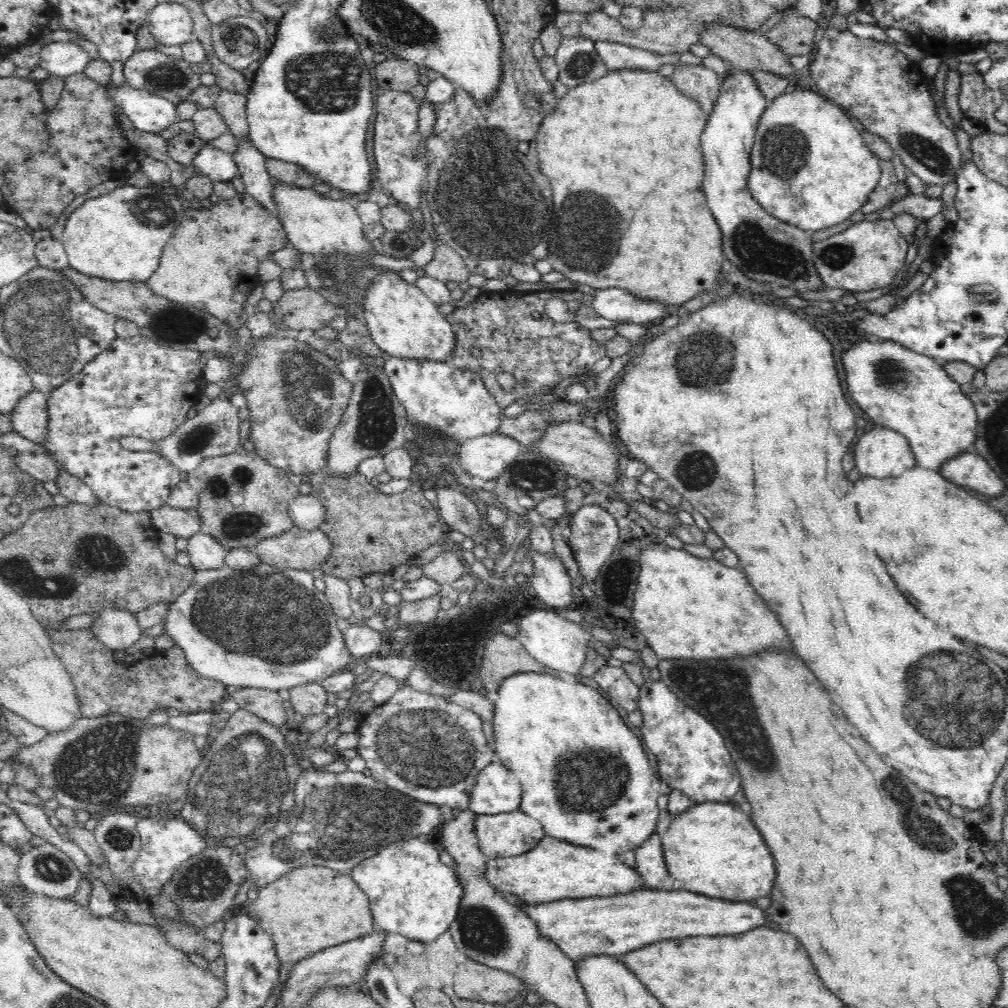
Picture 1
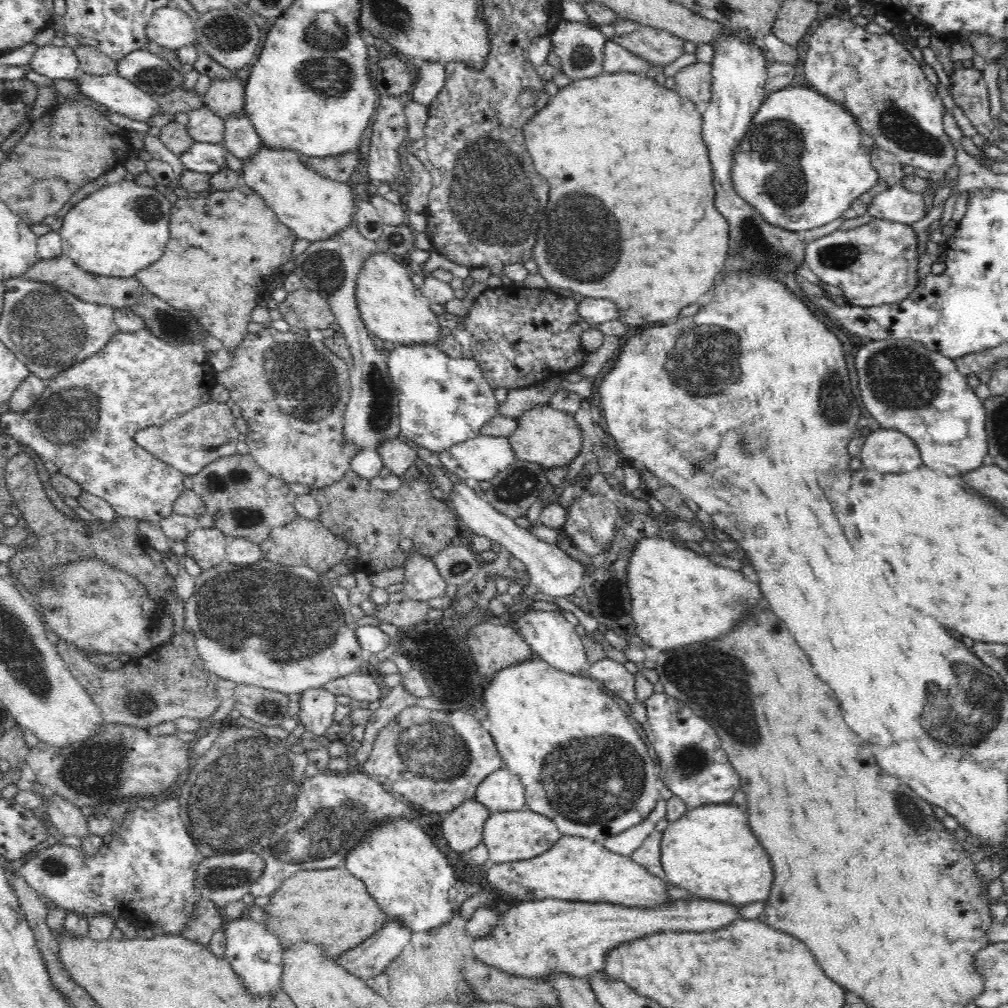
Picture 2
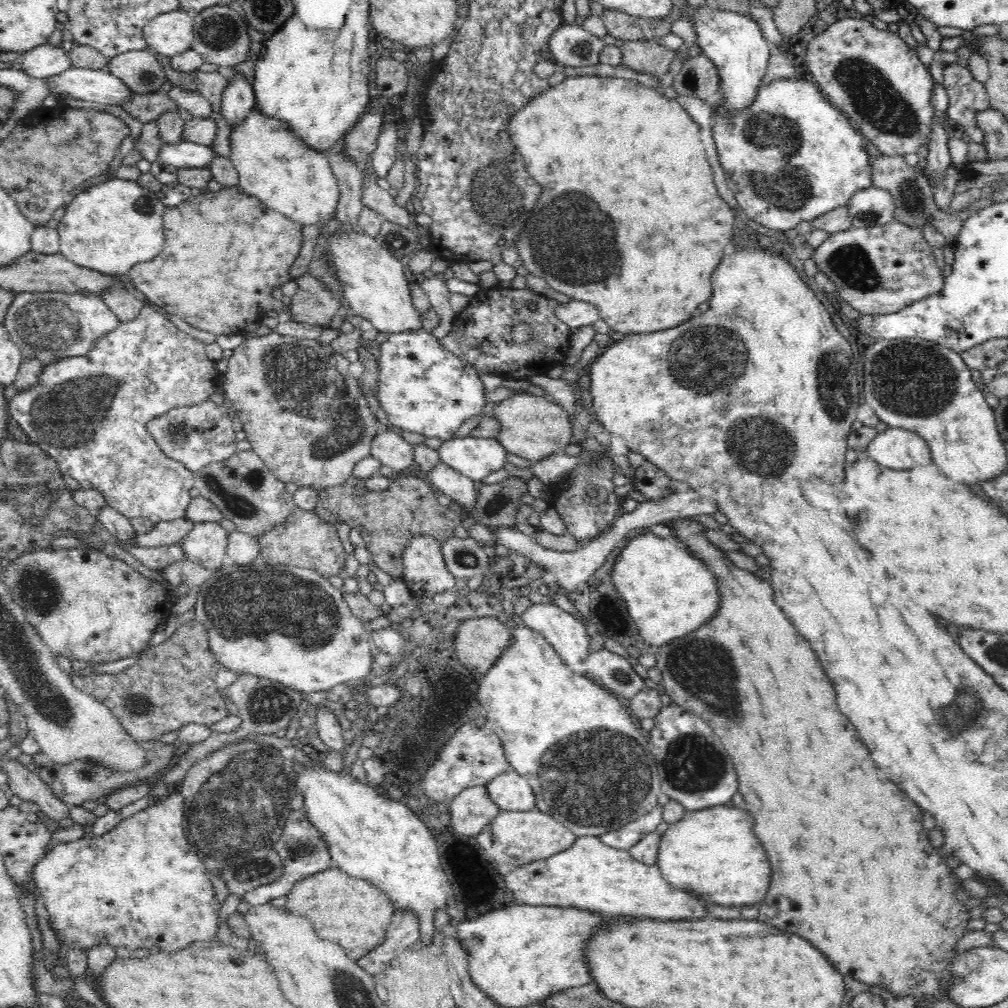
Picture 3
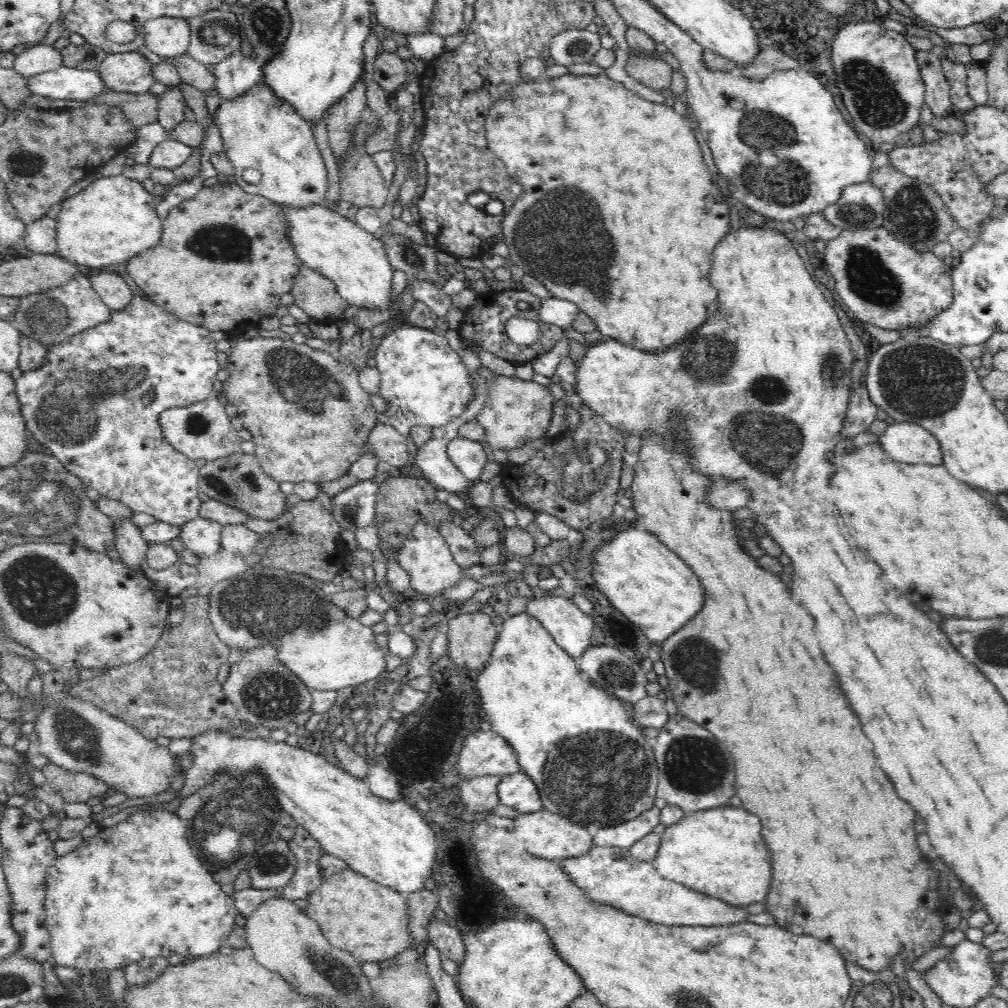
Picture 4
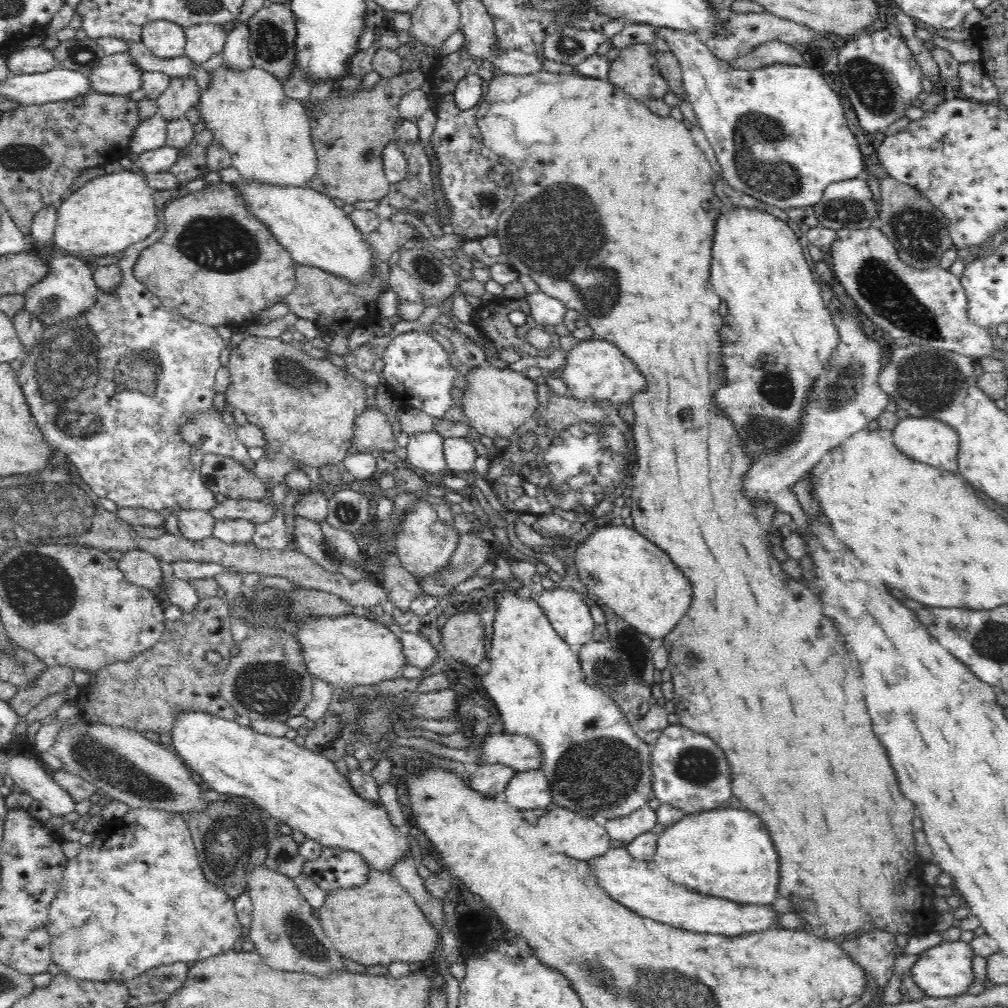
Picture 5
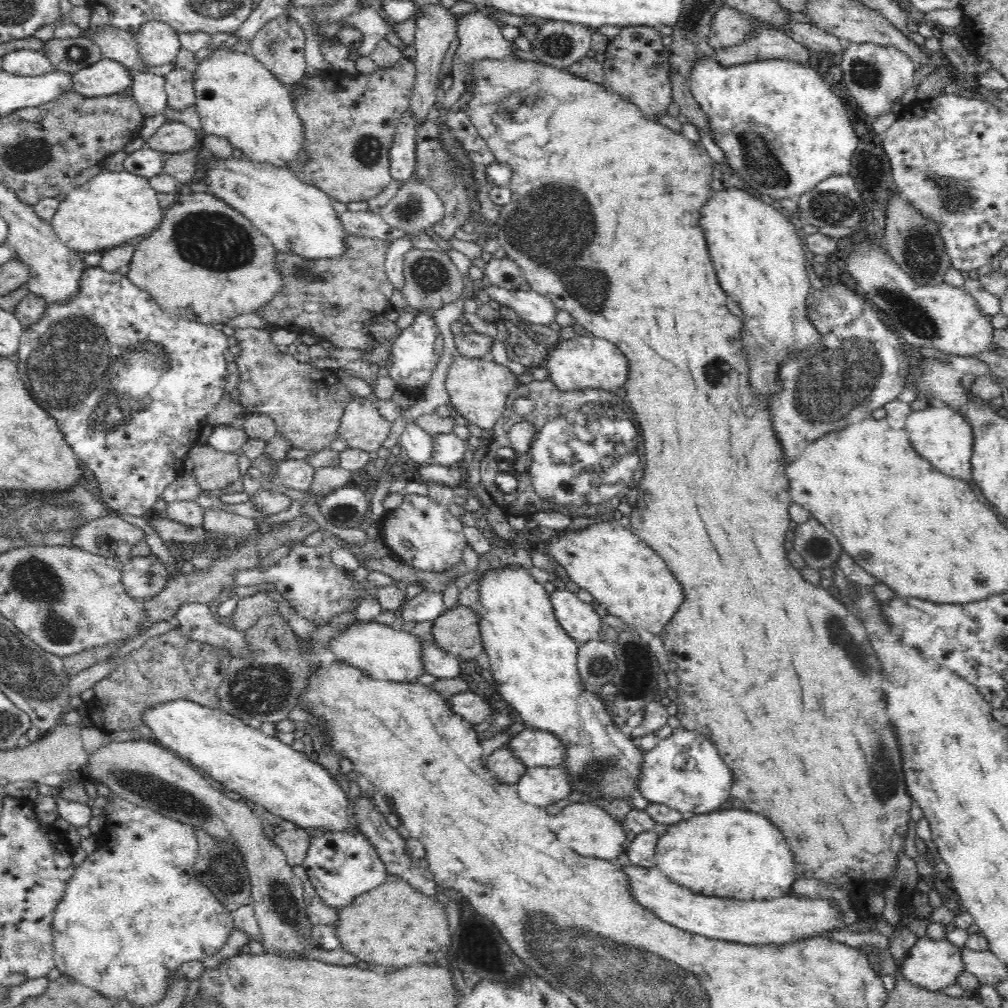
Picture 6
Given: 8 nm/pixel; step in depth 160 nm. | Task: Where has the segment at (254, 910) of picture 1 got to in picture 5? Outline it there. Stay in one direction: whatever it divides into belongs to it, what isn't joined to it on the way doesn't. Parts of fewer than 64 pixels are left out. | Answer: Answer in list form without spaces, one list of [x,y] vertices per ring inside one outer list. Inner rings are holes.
[[[368,872],[368,880],[354,888],[336,889],[326,893],[324,904],[318,909],[318,920],[323,932],[336,944],[344,958],[366,966],[386,965],[392,962],[422,962],[438,946],[438,934],[430,921],[420,912],[412,895],[390,873]]]

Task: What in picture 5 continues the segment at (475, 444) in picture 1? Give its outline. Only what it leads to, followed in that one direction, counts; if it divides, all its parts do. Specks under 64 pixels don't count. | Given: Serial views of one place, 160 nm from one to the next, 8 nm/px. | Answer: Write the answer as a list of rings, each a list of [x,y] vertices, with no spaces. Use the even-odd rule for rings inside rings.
[[[465,437],[446,438],[443,450],[452,473],[470,477],[471,471],[475,469],[474,463],[479,457],[474,446]]]

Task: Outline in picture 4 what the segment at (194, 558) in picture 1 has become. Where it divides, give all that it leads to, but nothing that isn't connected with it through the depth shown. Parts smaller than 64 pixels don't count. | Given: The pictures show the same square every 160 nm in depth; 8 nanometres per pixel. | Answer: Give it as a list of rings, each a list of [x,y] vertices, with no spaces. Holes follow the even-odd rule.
[[[200,516],[181,526],[177,543],[190,549],[199,558],[214,556],[221,546],[223,524]]]

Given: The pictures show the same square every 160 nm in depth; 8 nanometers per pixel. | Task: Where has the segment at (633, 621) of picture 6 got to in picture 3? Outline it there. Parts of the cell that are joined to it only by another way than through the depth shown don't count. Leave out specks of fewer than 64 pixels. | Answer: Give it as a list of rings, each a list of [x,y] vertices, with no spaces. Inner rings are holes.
[[[648,532],[629,540],[618,554],[616,564],[612,568],[612,583],[622,595],[639,635],[648,646],[662,647],[676,638],[696,632],[696,628],[702,628],[708,620],[712,620],[712,616],[716,616],[716,608],[720,606],[720,590],[716,576],[708,570],[706,563],[702,563],[702,560],[698,560],[698,557],[694,557],[686,548],[680,546],[672,535],[661,538]]]

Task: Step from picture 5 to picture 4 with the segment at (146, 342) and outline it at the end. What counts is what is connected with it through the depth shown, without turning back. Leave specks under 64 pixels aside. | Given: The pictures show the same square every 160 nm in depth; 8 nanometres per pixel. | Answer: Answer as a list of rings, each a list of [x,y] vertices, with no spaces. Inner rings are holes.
[[[200,172],[192,181],[177,182],[170,186],[157,203],[157,213],[160,220],[169,215],[169,210],[178,206],[182,201],[192,198],[201,188],[206,178],[214,178],[218,172]],[[140,295],[132,296],[131,304],[124,310],[114,312],[109,322],[90,328],[69,342],[48,349],[44,363],[40,368],[30,370],[16,381],[15,393],[20,403],[22,416],[25,418],[27,430],[38,443],[42,443],[60,463],[62,463],[72,474],[75,474],[87,488],[98,490],[101,496],[118,500],[125,504],[132,512],[145,512],[154,516],[156,521],[181,527],[189,520],[199,516],[202,500],[198,497],[199,469],[196,462],[188,459],[184,454],[176,451],[170,442],[164,438],[162,427],[159,423],[159,414],[166,409],[183,407],[202,402],[213,396],[213,386],[217,381],[220,364],[217,360],[216,340],[210,337],[208,328],[198,327],[194,324],[178,319],[175,315],[168,313],[150,299],[144,299]]]

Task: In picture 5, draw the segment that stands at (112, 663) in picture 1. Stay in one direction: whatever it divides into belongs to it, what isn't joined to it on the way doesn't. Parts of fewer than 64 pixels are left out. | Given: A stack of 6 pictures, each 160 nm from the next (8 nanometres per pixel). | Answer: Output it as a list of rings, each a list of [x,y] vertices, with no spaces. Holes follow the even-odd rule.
[[[214,597],[200,599],[199,605],[195,608],[195,611],[192,611],[191,613],[183,613],[183,615],[177,620],[167,621],[164,632],[162,633],[162,636],[160,636],[160,640],[158,640],[152,648],[148,648],[146,652],[142,652],[142,654],[134,656],[132,660],[116,662],[97,671],[92,680],[90,680],[87,685],[79,689],[79,693],[76,696],[80,715],[90,723],[102,723],[112,725],[114,727],[132,728],[138,732],[152,730],[154,732],[159,732],[159,734],[171,734],[172,724],[176,722],[176,716],[178,716],[180,712],[207,712],[208,714],[213,714],[214,716],[219,716],[220,718],[224,718],[226,720],[236,720],[237,714],[234,707],[232,707],[230,703],[226,702],[220,694],[220,684],[222,684],[222,680],[224,678],[224,671],[232,659],[230,652],[232,652],[232,648],[234,648],[235,644],[232,640],[230,624],[232,624],[232,622],[230,622],[229,604],[226,602],[225,598]],[[210,650],[214,650],[214,652],[221,654],[222,660],[217,664],[210,663],[206,660],[206,654],[208,654]]]

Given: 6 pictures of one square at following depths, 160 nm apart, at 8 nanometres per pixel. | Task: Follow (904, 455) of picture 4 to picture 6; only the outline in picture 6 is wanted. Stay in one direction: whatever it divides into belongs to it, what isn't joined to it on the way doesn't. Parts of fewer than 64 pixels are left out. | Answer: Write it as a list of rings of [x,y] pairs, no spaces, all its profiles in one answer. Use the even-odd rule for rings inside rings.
[[[928,406],[912,411],[906,418],[906,432],[918,455],[929,460],[940,472],[965,481],[972,480],[971,456],[974,452],[974,437],[970,423],[949,406]]]

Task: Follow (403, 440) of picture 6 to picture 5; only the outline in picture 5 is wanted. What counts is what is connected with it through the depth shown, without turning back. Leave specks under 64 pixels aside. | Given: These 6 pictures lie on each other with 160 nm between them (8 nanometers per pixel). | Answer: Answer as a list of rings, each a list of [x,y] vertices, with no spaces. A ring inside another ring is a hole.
[[[438,431],[418,432],[409,435],[407,461],[412,466],[418,467],[424,472],[430,472],[430,474],[452,473],[445,460],[444,440],[442,435],[438,434]]]

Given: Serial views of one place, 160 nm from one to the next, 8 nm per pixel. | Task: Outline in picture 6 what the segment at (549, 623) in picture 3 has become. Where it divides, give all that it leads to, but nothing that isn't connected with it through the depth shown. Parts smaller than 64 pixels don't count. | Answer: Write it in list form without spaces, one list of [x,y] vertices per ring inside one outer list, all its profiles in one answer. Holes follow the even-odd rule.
[[[556,589],[550,594],[560,626],[578,643],[599,638],[603,622],[591,603],[586,603],[570,590]]]

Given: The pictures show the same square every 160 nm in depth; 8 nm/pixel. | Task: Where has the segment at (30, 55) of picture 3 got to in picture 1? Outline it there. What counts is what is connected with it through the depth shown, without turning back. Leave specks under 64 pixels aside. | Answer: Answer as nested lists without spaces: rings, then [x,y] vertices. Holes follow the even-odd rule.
[[[74,41],[51,42],[40,49],[39,66],[49,75],[66,78],[84,73],[90,58],[84,48]]]

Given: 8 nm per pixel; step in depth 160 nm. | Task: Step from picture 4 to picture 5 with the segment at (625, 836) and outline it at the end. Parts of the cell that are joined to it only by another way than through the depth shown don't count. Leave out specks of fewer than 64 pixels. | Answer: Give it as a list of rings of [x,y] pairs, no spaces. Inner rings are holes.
[[[648,805],[629,816],[613,820],[602,820],[602,826],[609,832],[608,836],[626,846],[637,836],[650,832],[656,824],[659,824],[657,822],[657,813]]]

